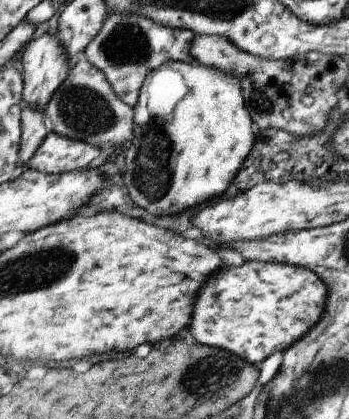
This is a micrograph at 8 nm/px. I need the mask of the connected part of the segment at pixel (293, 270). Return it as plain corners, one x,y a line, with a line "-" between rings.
247,260
239,267
223,267
199,291
190,334
200,344
227,350
259,366
311,332
325,315
328,297
327,285
313,270

